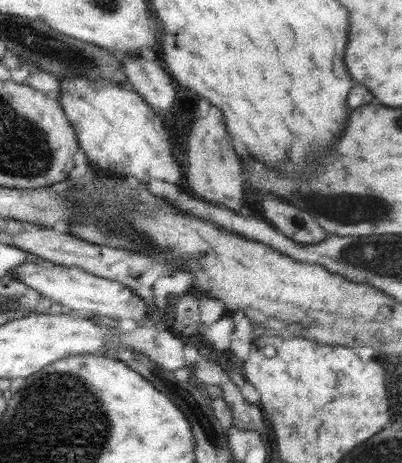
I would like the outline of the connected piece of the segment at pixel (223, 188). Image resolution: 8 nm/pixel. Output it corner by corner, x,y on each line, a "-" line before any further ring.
210,104
208,114
203,119
193,121
187,138
188,170
185,172
185,190
218,206
222,205
240,212
244,200
244,182
242,160
235,149
235,138
226,126
223,112

